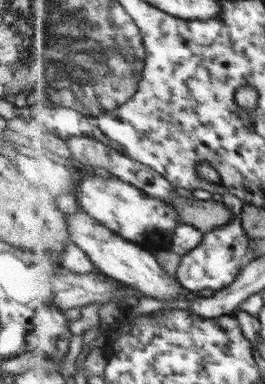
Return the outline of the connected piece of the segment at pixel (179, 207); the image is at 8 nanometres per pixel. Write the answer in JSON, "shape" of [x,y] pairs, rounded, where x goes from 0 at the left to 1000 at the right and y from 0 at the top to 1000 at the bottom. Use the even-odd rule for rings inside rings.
{"shape":[[[683,510],[630,526],[675,555],[675,576],[743,591],[766,607],[857,583],[879,565],[879,555],[838,526]]]}

